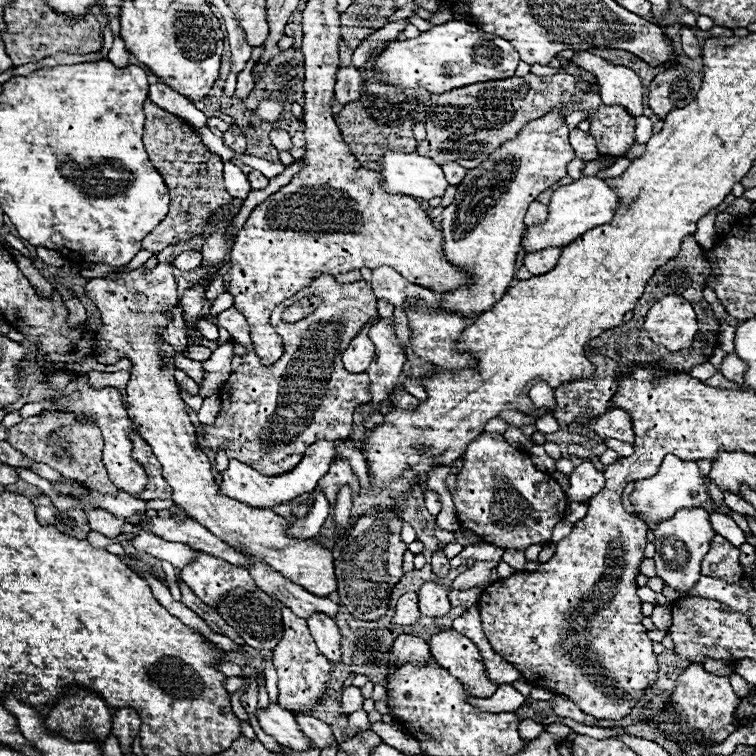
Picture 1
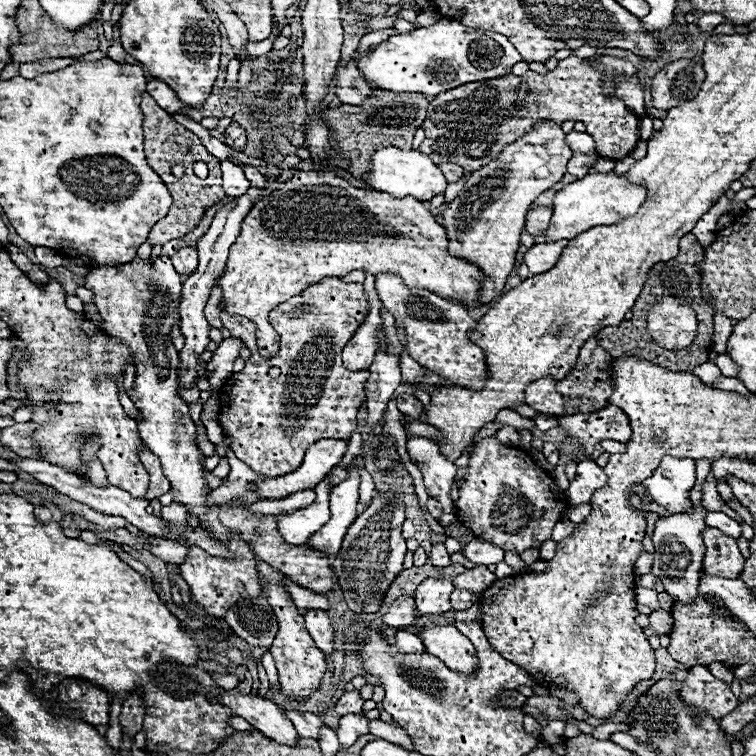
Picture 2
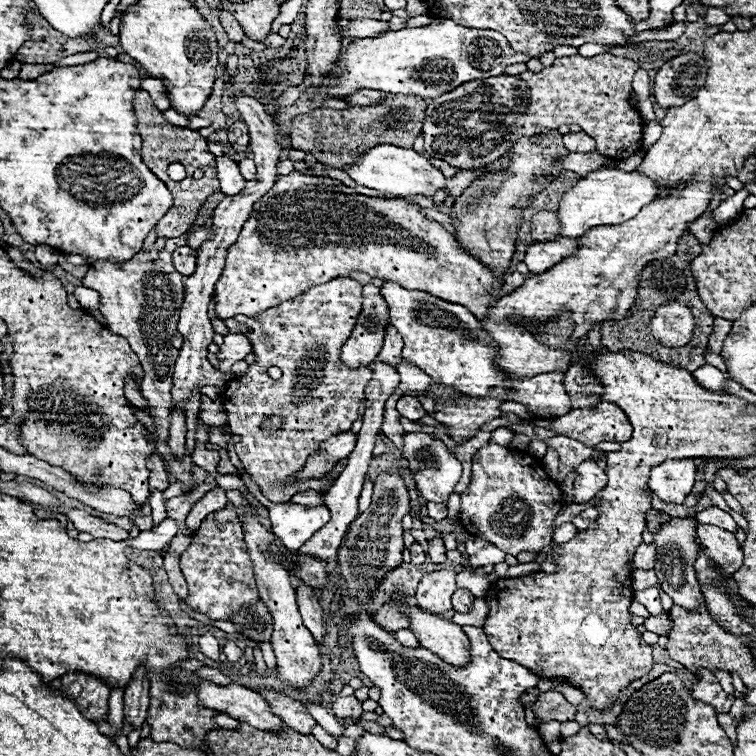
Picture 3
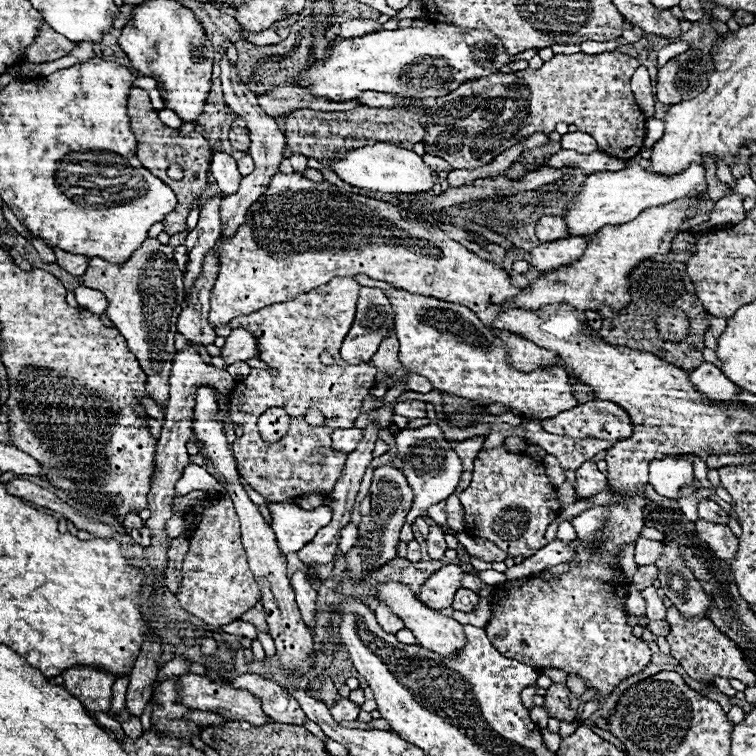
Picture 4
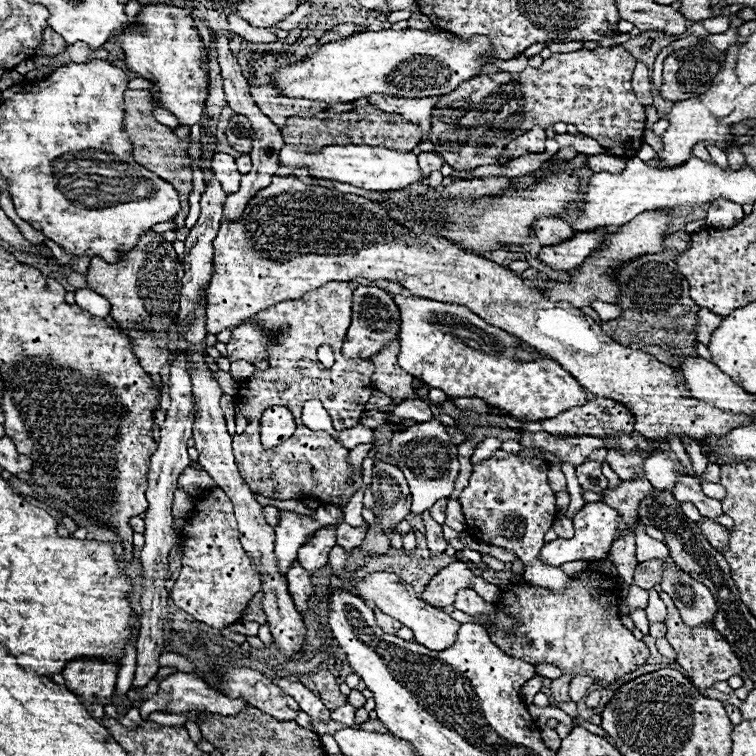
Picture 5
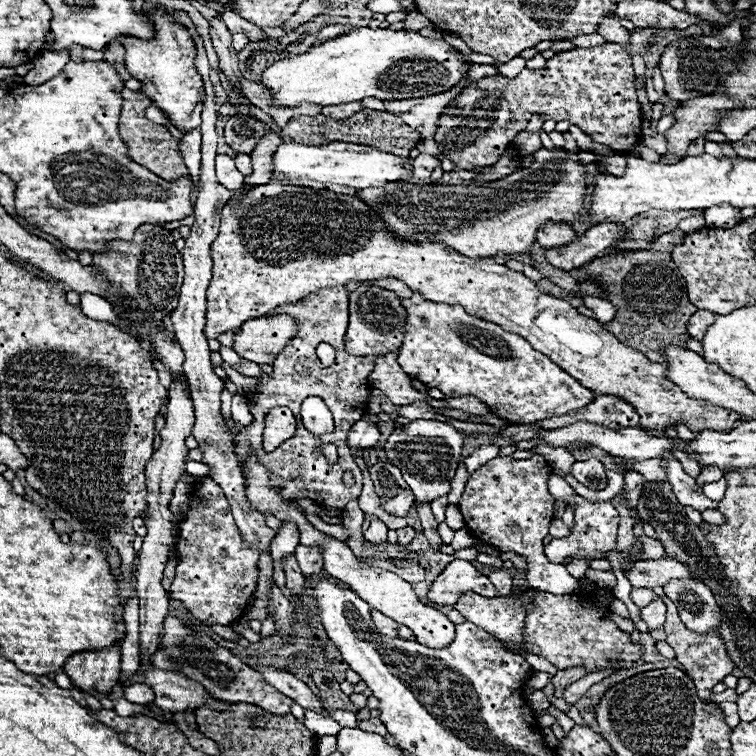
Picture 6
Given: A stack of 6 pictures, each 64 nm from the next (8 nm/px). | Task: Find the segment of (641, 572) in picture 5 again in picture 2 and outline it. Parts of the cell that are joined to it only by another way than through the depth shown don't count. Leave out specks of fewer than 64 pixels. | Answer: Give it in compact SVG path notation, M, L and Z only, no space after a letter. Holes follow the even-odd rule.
M644 574L644 576L638 576L636 586L644 586L644 588L652 588L652 590L656 590L656 592L664 592L662 582L660 582L654 574Z

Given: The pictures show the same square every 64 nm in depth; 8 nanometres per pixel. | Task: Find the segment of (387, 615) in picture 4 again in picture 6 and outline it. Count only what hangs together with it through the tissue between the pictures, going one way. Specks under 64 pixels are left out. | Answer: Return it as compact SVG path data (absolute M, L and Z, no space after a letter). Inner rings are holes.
M372 610L372 620L374 620L378 632L382 632L384 636L396 636L398 624L396 624L394 620L390 620L388 616L384 616L384 614L378 612L378 610Z

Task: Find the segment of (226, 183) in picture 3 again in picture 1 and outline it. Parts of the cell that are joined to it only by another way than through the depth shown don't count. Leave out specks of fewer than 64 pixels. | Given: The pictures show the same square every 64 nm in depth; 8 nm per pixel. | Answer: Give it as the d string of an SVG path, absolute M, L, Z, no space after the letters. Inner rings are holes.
M224 162L224 184L226 184L226 190L230 192L232 198L242 198L244 200L248 196L248 192L252 190L248 178L232 162Z

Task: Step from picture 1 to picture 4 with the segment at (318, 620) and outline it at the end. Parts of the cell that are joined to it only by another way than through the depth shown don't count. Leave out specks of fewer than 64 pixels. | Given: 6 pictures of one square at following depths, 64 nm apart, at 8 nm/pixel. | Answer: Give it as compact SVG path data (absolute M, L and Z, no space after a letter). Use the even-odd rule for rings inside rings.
M296 570L290 580L292 580L292 588L294 588L294 594L296 594L298 608L302 612L302 620L306 622L308 628L314 628L316 626L316 614L318 614L316 590L312 588L312 584L308 582L308 578L302 570Z

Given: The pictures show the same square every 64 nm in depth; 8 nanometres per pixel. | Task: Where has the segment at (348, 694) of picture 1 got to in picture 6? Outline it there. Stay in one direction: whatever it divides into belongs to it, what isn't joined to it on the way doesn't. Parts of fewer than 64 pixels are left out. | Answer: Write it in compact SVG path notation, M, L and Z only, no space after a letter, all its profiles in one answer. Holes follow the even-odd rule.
M334 710L334 712L330 712L330 716L344 728L356 728L356 718L348 710Z

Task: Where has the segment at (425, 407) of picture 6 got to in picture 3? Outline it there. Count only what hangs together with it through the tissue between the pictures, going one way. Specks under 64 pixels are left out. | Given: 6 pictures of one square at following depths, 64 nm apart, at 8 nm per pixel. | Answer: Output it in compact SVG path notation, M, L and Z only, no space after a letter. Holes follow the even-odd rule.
M402 396L396 404L396 410L408 420L420 420L422 416L426 416L426 410L422 408L416 396Z

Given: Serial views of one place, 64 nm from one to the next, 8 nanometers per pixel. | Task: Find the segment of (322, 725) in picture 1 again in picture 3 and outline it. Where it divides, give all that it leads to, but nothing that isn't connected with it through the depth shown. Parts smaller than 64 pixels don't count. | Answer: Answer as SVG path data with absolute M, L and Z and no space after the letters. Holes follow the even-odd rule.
M258 690L258 694L266 696L266 702L270 704L272 712L276 716L280 716L282 720L286 720L286 724L290 728L294 728L296 732L300 734L312 734L312 728L316 726L312 714L296 700L280 694L280 692L274 692L274 690Z

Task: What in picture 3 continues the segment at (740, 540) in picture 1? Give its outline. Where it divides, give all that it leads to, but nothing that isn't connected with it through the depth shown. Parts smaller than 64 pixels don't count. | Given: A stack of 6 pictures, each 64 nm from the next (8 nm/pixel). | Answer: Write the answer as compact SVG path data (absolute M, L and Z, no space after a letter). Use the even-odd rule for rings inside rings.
M712 506L712 508L706 508L702 512L696 514L696 520L700 524L712 524L712 526L718 526L718 528L724 528L728 532L736 532L738 530L738 524L734 522L734 518L730 514L726 514L724 510Z

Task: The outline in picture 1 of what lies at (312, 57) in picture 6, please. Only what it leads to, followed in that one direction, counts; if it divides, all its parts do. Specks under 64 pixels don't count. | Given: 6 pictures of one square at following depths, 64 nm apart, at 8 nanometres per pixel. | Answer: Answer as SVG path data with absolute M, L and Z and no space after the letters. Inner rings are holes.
M450 20L422 32L414 40L390 42L378 56L376 66L382 72L382 80L388 84L398 88L426 88L432 94L444 94L454 88L514 76L518 62L520 56L510 42L490 36L488 32L474 30L468 22Z

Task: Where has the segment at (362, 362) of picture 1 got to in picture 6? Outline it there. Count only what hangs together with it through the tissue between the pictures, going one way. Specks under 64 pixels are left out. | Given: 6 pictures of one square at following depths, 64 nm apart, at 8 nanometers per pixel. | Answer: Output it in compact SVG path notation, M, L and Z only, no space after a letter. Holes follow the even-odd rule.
M358 286L350 294L350 324L346 332L344 348L352 356L378 356L392 352L402 346L406 310L400 304L400 298L378 286Z

